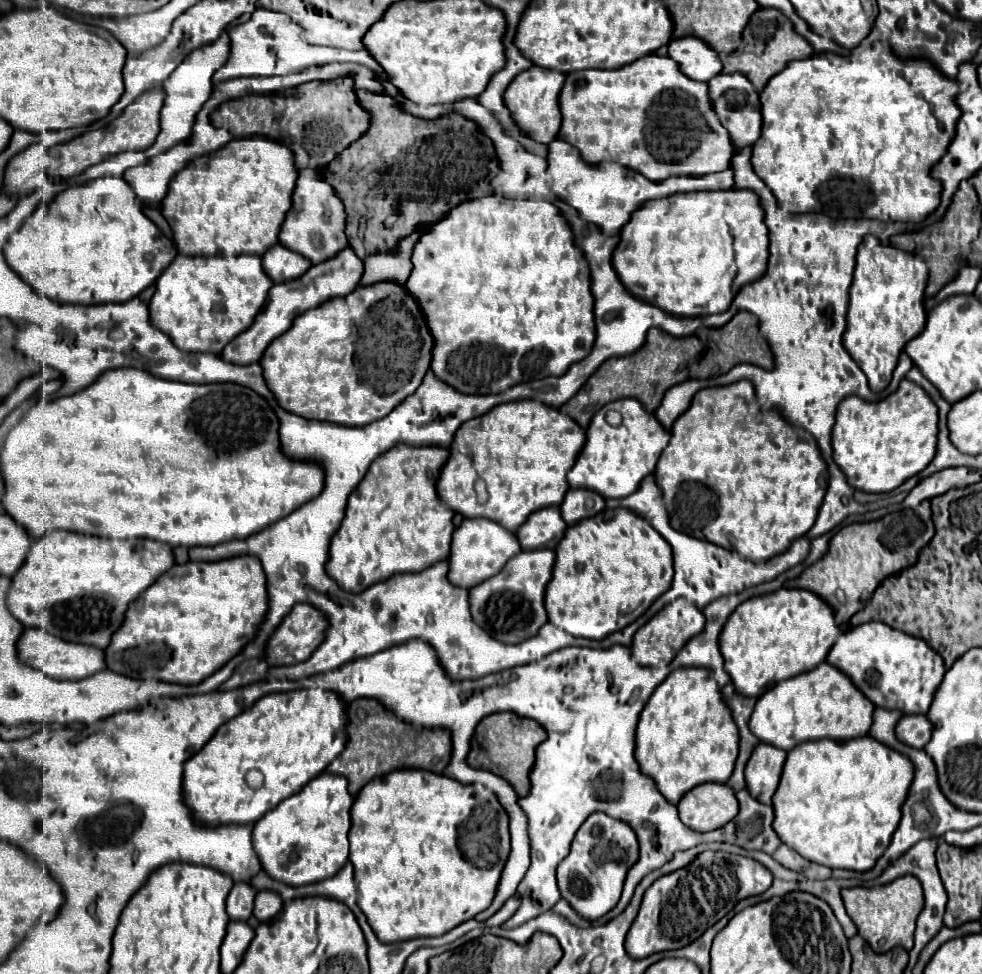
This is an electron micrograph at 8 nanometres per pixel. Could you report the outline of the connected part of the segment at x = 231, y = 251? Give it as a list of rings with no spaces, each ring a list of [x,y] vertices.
[[[255,136],[255,138],[235,138],[229,144],[225,144],[223,148],[219,148],[217,152],[199,156],[193,164],[189,164],[187,168],[183,168],[171,180],[169,194],[163,200],[163,216],[167,218],[167,222],[173,228],[175,244],[177,244],[177,248],[179,248],[181,254],[187,254],[187,256],[239,256],[239,254],[257,254],[257,256],[261,256],[271,246],[275,246],[279,242],[279,230],[281,230],[281,224],[285,220],[287,210],[291,208],[291,196],[293,196],[293,190],[295,190],[295,182],[297,182],[297,168],[293,164],[293,152],[289,152],[289,148],[285,148],[283,144],[277,144],[273,140],[261,138],[261,136]]]

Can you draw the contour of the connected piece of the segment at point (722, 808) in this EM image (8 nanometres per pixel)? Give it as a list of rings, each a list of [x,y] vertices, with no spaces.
[[[703,784],[687,792],[677,804],[681,820],[697,830],[709,832],[725,826],[739,814],[739,802],[735,790],[727,784]]]

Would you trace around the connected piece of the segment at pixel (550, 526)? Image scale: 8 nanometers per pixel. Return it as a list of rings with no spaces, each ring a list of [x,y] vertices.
[[[549,506],[533,512],[527,522],[517,530],[517,538],[523,550],[537,548],[555,548],[565,536],[565,520],[561,520],[561,508]]]

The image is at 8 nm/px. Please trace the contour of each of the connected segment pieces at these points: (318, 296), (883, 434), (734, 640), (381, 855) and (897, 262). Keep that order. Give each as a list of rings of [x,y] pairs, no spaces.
[[[345,248],[331,260],[311,266],[301,278],[295,278],[295,280],[289,280],[283,284],[275,284],[269,290],[269,300],[265,302],[265,308],[257,314],[257,320],[253,322],[253,326],[247,328],[245,332],[241,332],[241,336],[237,336],[233,342],[229,342],[223,348],[221,358],[229,360],[233,364],[253,364],[253,362],[261,360],[265,348],[277,336],[287,332],[297,316],[301,316],[303,312],[307,312],[311,308],[317,308],[319,304],[323,304],[331,298],[347,296],[349,292],[353,292],[357,288],[361,276],[363,276],[363,260],[353,252],[353,248]]]
[[[907,378],[901,380],[893,394],[879,402],[849,396],[837,408],[833,458],[853,488],[865,492],[891,492],[933,460],[937,452],[937,424],[937,406],[921,386]]]
[[[781,588],[777,592],[769,592],[751,600],[745,600],[727,620],[721,632],[721,654],[725,658],[725,670],[731,674],[731,680],[737,692],[745,696],[761,696],[777,682],[793,678],[801,672],[813,670],[817,664],[825,662],[831,646],[841,636],[837,622],[833,620],[833,608],[819,600],[817,594],[809,590],[795,590],[795,588]]]
[[[403,768],[401,772],[389,772],[385,776],[373,778],[355,798],[351,808],[351,830],[349,830],[349,860],[355,868],[355,880],[359,890],[359,906],[365,912],[373,932],[381,942],[403,942],[409,938],[425,938],[425,936],[441,936],[455,926],[475,918],[479,912],[489,908],[493,896],[497,892],[497,884],[501,880],[501,872],[505,860],[509,858],[509,814],[501,808],[501,802],[489,788],[481,788],[481,784],[461,784],[453,778],[435,772],[417,772],[415,768]]]
[[[865,236],[857,250],[843,344],[865,372],[869,386],[875,392],[889,386],[901,350],[925,328],[927,274],[929,268],[919,256],[893,246],[883,246],[875,236]]]

